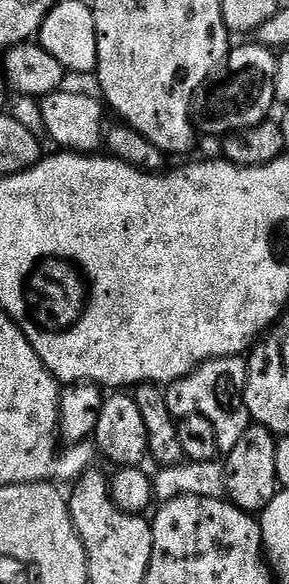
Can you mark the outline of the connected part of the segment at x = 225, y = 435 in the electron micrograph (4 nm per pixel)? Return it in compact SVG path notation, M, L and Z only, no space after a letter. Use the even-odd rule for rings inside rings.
M228 355L222 359L208 359L197 370L165 387L167 409L176 420L192 415L202 415L215 425L215 438L219 440L219 449L227 453L243 438L243 433L251 425L245 386L249 376L248 362L240 355Z

